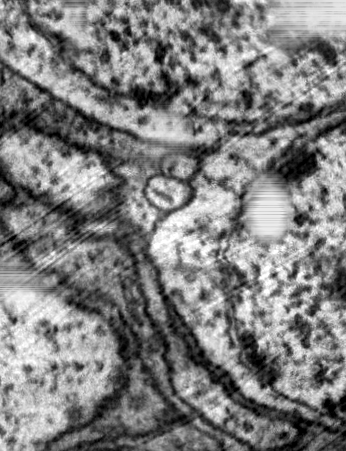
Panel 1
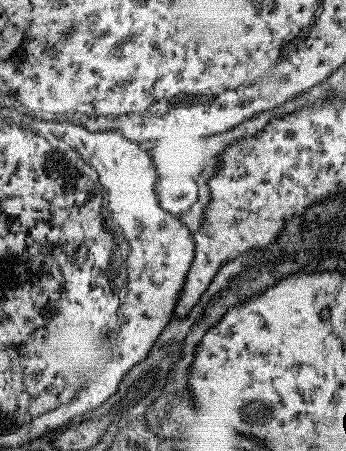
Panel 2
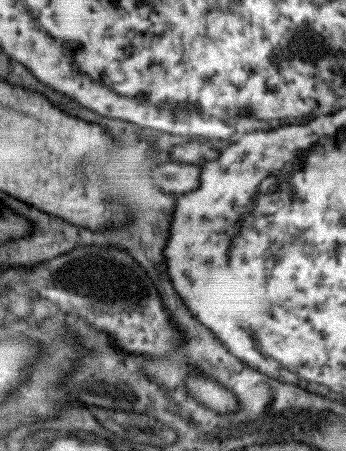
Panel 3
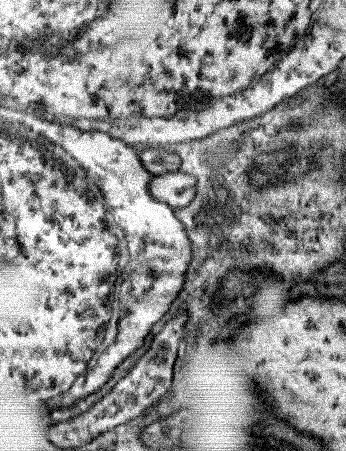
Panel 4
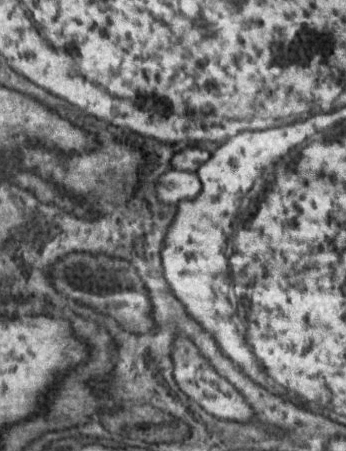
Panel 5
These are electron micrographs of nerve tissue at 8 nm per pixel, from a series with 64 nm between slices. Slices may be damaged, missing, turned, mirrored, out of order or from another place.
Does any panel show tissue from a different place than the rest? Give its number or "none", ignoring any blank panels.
none

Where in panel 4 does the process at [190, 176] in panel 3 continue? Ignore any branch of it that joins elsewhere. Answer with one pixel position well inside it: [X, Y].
[178, 190]

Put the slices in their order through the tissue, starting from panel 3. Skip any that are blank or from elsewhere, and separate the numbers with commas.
3, 5, 4, 1, 2

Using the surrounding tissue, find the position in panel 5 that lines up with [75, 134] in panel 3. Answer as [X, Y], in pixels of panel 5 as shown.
[81, 136]

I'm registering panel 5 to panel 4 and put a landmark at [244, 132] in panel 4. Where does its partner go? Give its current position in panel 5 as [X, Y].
[101, 132]

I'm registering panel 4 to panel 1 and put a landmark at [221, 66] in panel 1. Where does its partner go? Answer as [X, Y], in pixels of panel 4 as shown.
[115, 71]

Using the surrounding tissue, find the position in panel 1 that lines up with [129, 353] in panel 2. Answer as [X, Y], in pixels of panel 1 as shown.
[215, 355]

